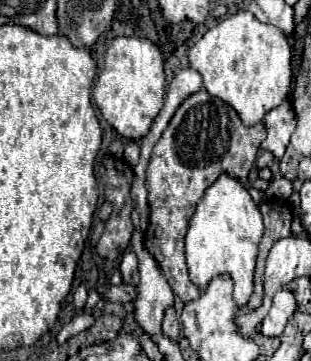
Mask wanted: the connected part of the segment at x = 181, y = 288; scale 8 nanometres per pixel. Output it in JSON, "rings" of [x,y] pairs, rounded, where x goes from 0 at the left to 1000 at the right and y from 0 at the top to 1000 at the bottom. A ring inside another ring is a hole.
{"rings":[[[646,247],[576,291],[518,385],[492,407],[466,501],[486,590],[460,673],[511,729],[556,812],[588,834],[621,834],[640,823],[640,801],[614,784],[595,734],[595,645],[614,596],[627,590],[659,524],[711,479],[736,479],[743,490],[794,501],[852,368],[846,335],[814,352],[788,352],[743,291],[678,269],[659,247]]]}

